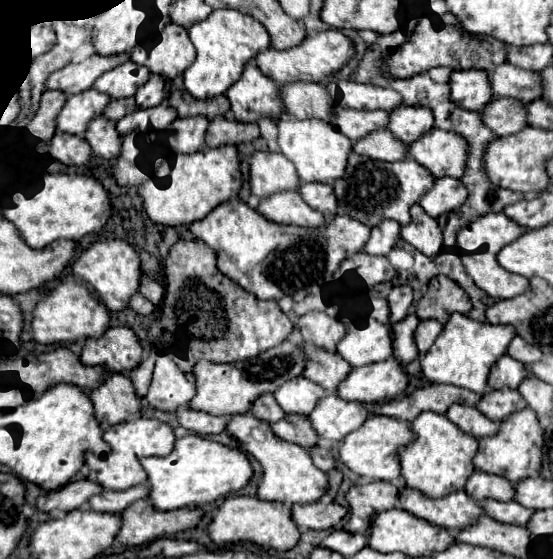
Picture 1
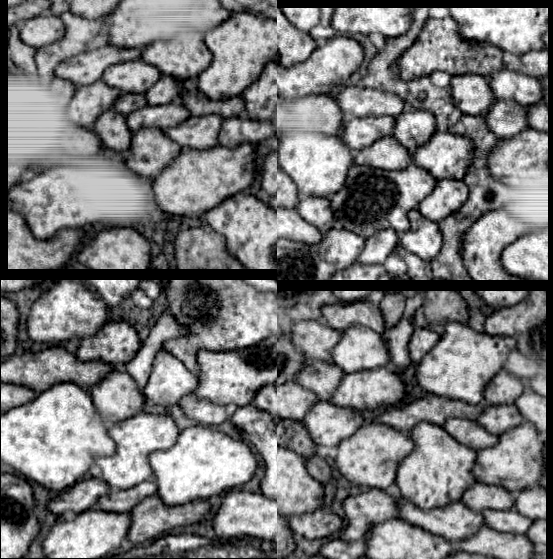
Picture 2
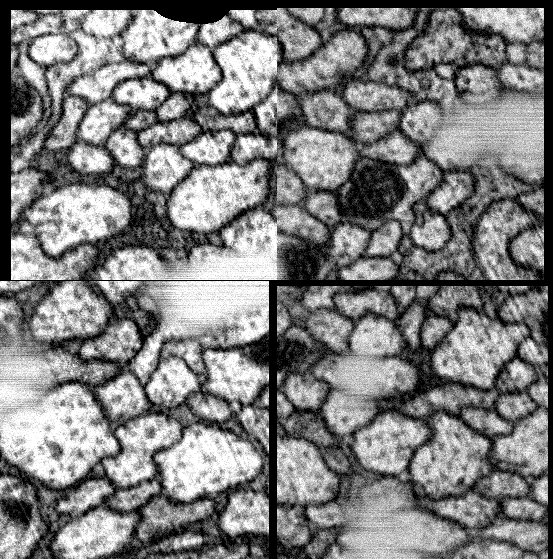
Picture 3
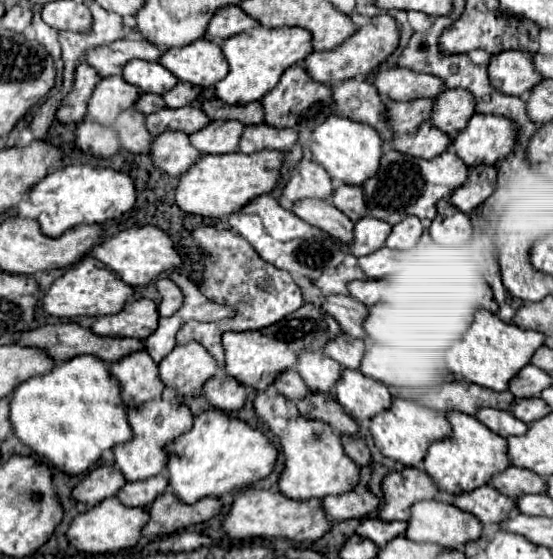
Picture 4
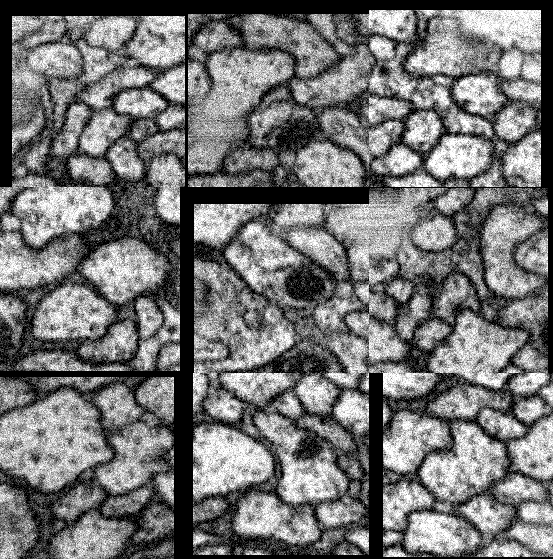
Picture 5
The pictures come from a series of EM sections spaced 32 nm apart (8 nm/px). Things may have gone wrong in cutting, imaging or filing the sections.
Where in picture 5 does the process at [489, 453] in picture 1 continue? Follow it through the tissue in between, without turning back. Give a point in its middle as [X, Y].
[550, 450]

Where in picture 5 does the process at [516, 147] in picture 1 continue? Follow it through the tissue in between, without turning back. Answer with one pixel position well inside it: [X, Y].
[533, 165]

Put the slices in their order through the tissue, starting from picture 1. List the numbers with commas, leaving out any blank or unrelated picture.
1, 2, 3, 4, 5

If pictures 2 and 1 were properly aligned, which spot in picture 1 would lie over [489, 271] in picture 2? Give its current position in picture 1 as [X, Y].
[491, 269]

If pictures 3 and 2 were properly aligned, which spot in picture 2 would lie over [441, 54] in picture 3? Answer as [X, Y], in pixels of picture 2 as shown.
[439, 62]

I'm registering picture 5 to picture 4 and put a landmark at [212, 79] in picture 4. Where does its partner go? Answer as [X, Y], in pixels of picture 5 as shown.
[194, 95]

